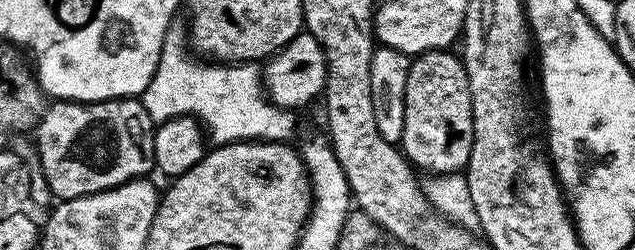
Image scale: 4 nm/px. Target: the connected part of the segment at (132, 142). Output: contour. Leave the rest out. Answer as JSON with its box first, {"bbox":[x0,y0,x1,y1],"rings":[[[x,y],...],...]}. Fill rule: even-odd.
{"bbox":[33,97,157,201],"rings":[[[135,97],[106,99],[96,103],[52,102],[44,110],[43,117],[33,135],[52,196],[59,201],[76,199],[82,195],[108,191],[117,185],[127,183],[130,179],[150,176],[151,167],[153,171],[156,166],[154,157],[156,128],[157,125],[149,117],[143,102]]]}

